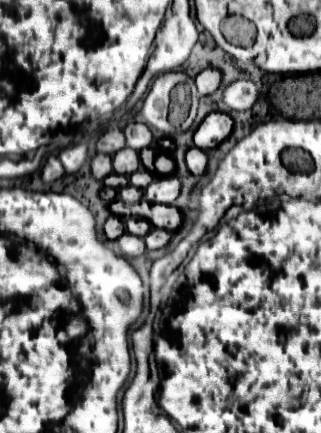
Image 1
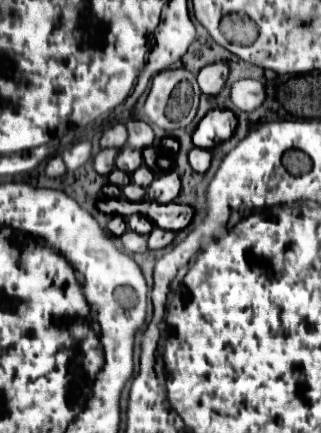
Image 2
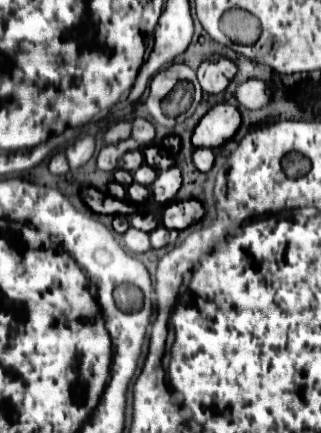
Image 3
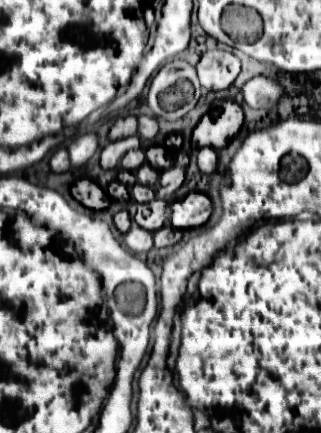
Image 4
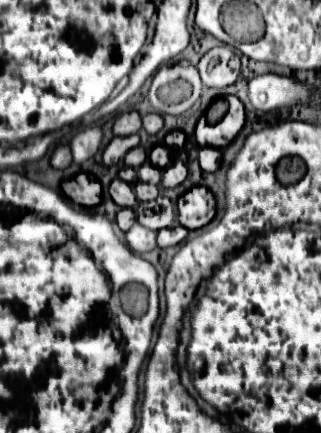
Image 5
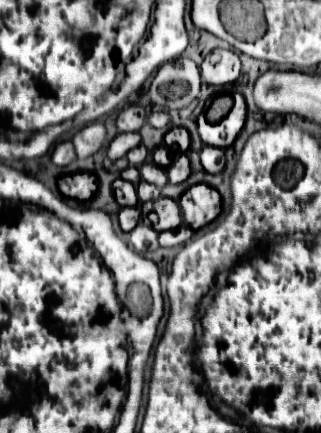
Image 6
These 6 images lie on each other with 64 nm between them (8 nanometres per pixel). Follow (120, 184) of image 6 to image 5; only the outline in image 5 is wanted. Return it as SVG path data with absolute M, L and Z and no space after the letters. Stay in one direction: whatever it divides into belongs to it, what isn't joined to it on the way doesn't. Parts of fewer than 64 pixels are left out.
M120 178L112 180L112 184L110 184L110 196L112 196L112 200L114 200L118 206L122 206L122 208L124 208L124 206L134 208L134 206L138 204L136 194L132 192L132 184L128 184L128 182L120 180Z

